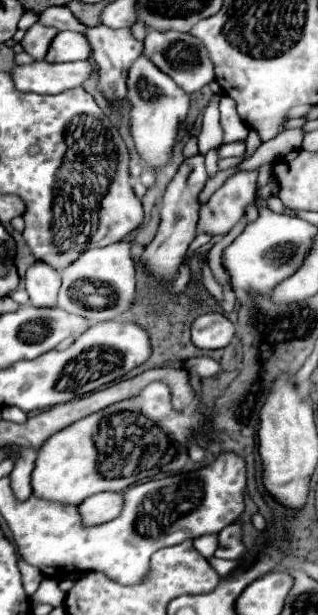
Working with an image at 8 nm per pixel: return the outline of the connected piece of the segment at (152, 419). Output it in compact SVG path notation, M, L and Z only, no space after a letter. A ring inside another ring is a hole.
M154 381L134 399L118 401L58 431L38 449L32 473L34 495L80 505L94 493L122 491L156 475L180 473L188 463L188 437L204 429L208 413L202 403L192 411L176 411L170 395L166 383Z

